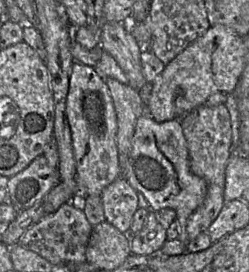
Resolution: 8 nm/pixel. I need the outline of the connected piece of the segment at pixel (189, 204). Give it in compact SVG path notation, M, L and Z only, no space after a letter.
M147 109L137 120L124 177L137 192L144 195L150 204L150 211L174 209L181 230L186 228L189 216L203 203L208 190L206 181L191 171L181 121L156 122Z

